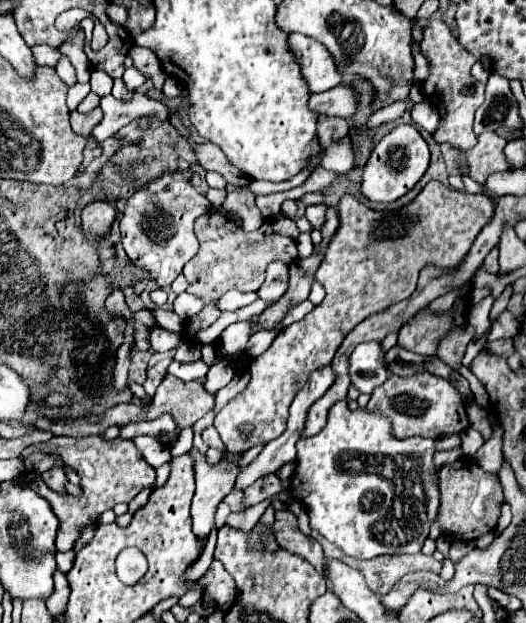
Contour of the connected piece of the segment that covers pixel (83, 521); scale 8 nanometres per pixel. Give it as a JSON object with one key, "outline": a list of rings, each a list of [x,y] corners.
{"outline":[[[103,435],[93,437],[51,437],[47,443],[37,443],[22,451],[20,457],[26,457],[33,451],[59,451],[63,461],[71,465],[81,477],[81,495],[59,495],[50,489],[40,475],[28,474],[25,483],[43,499],[49,501],[53,513],[59,519],[55,547],[57,551],[69,551],[71,545],[79,539],[79,533],[87,525],[95,525],[99,515],[107,509],[113,509],[117,503],[129,503],[143,489],[155,487],[155,469],[143,459],[141,451],[131,439],[103,439]]]}

